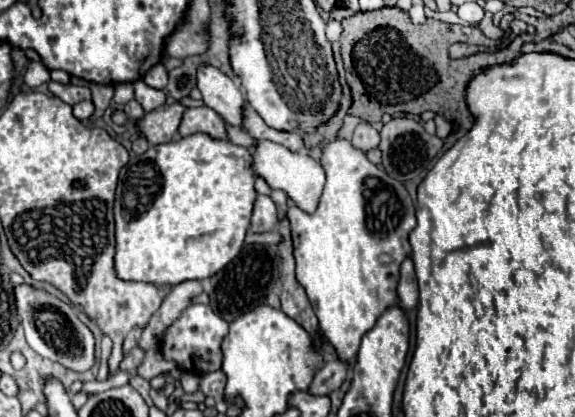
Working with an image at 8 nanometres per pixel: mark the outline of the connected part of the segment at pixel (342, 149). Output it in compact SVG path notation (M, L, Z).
M338 139L324 147L320 163L326 171L326 185L316 213L306 215L298 207L288 209L296 259L296 279L304 287L314 307L324 337L336 349L338 359L350 365L356 361L364 331L370 331L376 325L378 317L398 301L396 285L400 263L406 255L410 255L408 235L416 225L414 203L404 183L394 181L384 169L372 165L368 157L362 151L354 149L346 139Z

